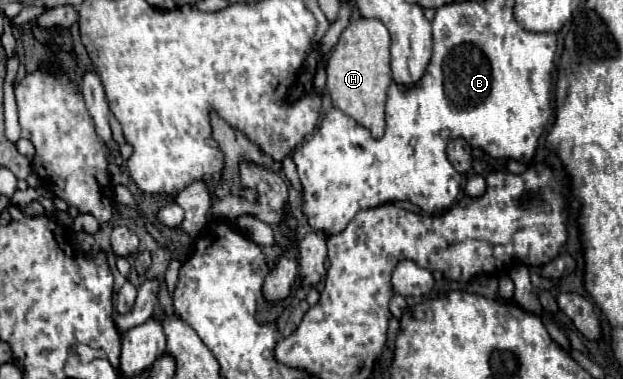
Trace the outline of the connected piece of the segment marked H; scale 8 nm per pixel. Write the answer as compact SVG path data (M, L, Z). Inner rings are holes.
M379 19L349 21L327 59L327 91L333 99L333 107L351 115L357 123L379 137L385 131L385 91L389 83L389 31Z

